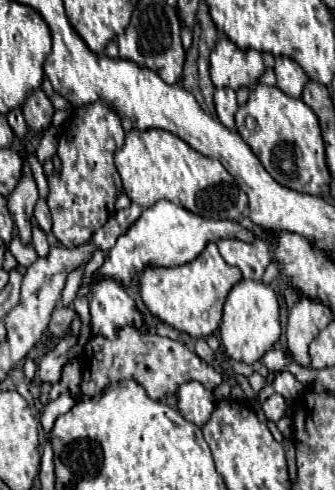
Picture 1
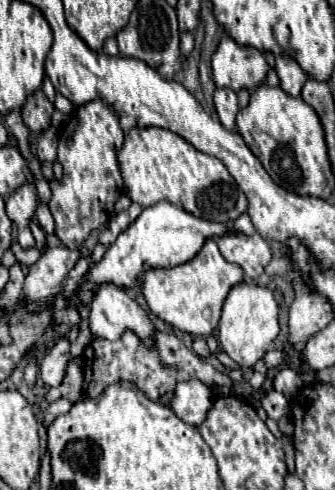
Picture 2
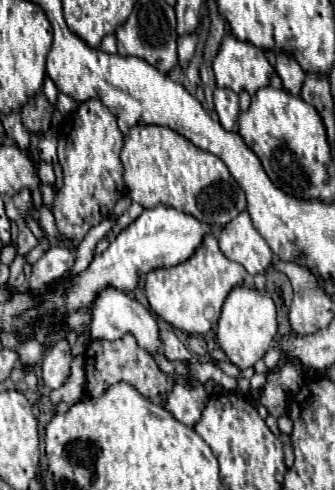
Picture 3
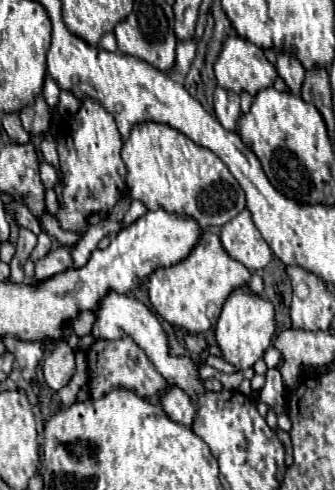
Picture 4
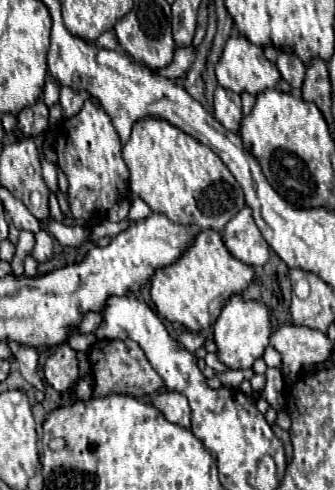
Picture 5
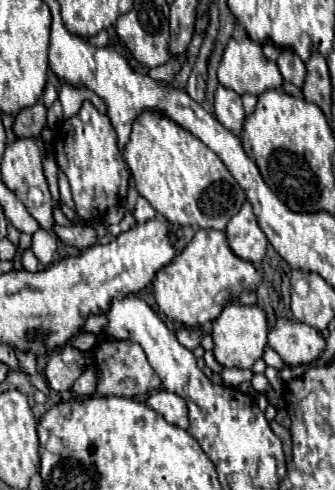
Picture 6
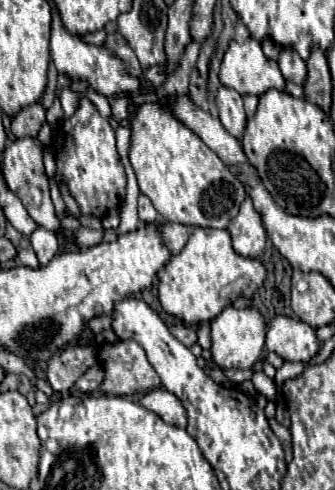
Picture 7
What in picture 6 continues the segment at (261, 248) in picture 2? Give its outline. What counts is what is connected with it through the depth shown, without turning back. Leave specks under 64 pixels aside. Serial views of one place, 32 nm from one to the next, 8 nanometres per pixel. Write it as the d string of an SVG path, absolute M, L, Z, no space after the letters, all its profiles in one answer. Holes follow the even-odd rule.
M246 202L242 210L228 222L226 226L226 236L228 236L228 246L230 250L252 264L262 264L266 258L266 248L268 240L262 234L256 216L252 214L252 206Z

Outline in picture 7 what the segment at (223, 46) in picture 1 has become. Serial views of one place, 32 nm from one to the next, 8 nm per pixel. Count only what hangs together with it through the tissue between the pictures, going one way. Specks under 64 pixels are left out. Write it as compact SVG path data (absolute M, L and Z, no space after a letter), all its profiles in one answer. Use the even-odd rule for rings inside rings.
M248 38L246 42L230 42L222 66L220 82L238 94L264 94L270 88L284 90L284 78L278 64L264 56L258 40Z

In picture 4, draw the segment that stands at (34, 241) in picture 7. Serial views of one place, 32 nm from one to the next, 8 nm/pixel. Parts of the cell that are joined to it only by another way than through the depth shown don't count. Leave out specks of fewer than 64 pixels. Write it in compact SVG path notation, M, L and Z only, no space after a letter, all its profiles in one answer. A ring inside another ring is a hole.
M42 232L42 234L38 236L38 244L36 244L36 248L34 248L32 254L30 254L30 260L36 262L36 260L44 258L44 256L48 254L48 250L50 250L50 236L48 236L46 232Z

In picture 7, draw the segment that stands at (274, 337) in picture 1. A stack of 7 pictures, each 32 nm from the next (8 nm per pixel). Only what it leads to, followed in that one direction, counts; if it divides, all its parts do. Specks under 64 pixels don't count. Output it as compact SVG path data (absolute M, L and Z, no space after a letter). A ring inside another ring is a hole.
M226 306L216 320L212 320L212 360L220 368L252 368L264 354L266 320L256 308Z

